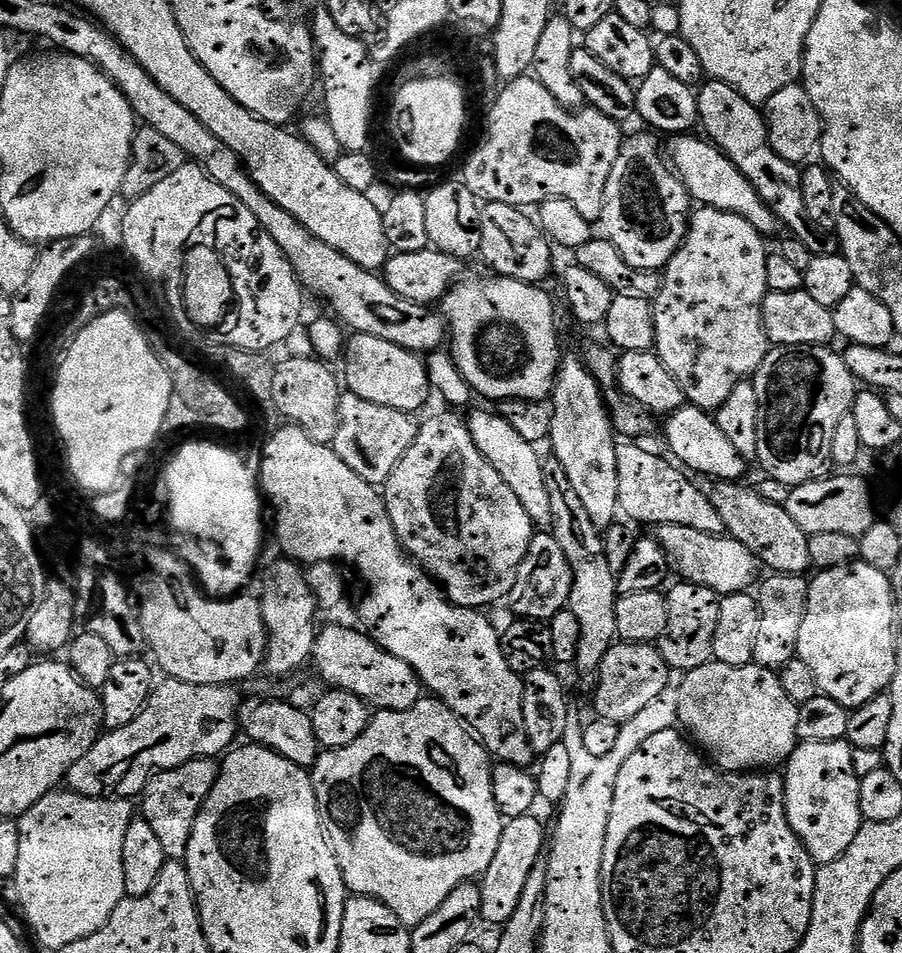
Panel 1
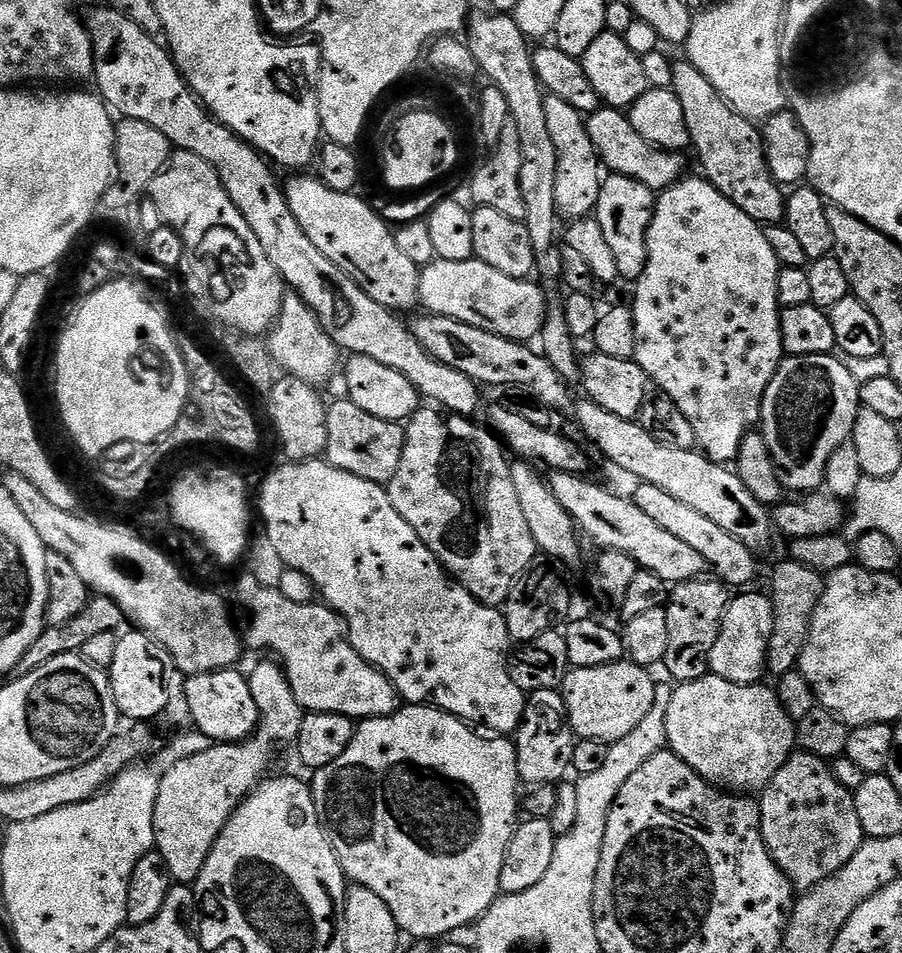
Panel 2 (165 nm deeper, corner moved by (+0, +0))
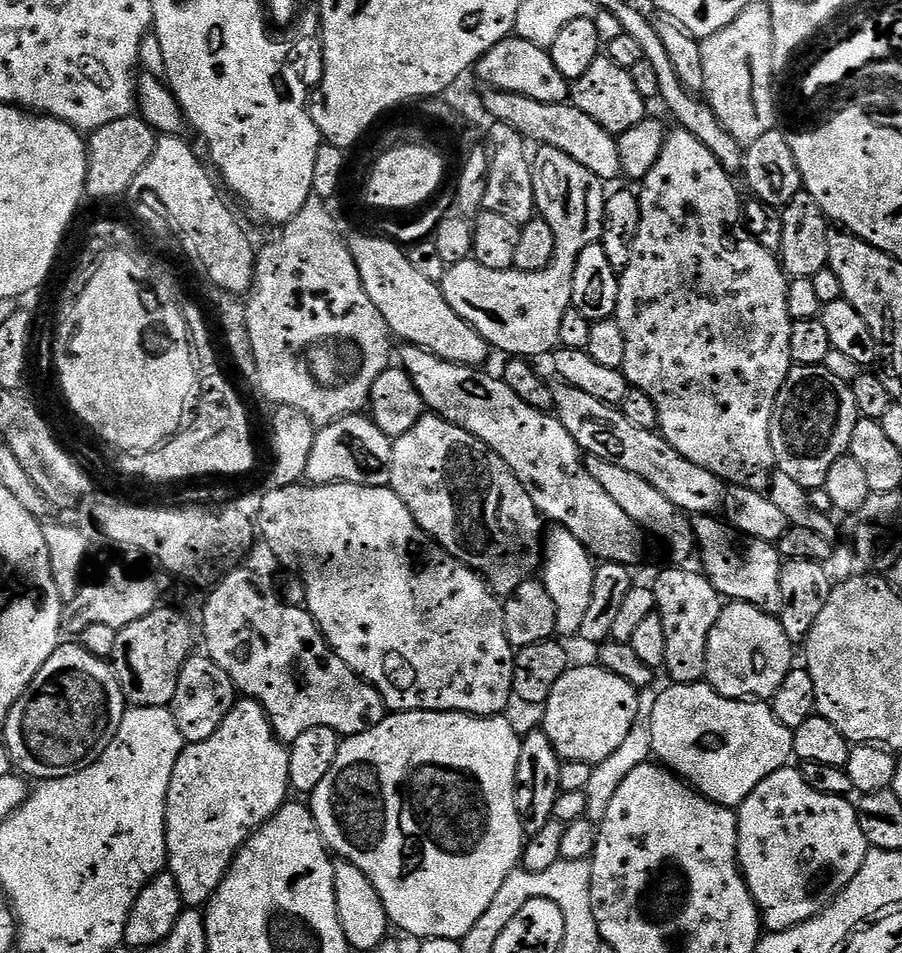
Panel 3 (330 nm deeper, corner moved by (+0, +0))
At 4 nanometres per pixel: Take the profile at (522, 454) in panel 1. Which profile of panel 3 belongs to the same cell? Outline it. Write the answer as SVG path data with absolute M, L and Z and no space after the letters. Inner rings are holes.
M552 526L549 529L542 540L542 579L546 588L550 590L550 598L554 598L557 633L561 637L575 637L586 622L590 594L594 594L594 574L597 565L588 547L578 542L578 538L570 534L570 530L559 526Z

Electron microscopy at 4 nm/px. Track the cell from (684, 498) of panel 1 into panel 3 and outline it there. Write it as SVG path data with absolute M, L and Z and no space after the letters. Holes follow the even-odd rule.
M696 514L691 517L692 535L696 537L696 548L700 560L702 571L708 577L708 581L720 591L721 597L727 598L732 602L742 604L752 604L755 608L761 608L763 612L773 614L779 613L780 610L780 565L782 557L776 544L768 544L758 538L743 536L737 532L730 524L723 519L717 518L712 514Z

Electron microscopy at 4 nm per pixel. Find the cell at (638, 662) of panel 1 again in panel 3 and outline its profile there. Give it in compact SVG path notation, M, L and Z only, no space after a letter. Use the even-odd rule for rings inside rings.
M595 663L592 664L584 664L581 668L569 666L562 674L562 678L558 678L554 690L550 690L550 698L542 706L542 712L544 712L542 730L547 733L561 761L573 760L595 766L601 764L606 758L610 758L610 754L614 754L614 750L622 746L626 734L630 734L638 718L640 692L626 678L599 667Z

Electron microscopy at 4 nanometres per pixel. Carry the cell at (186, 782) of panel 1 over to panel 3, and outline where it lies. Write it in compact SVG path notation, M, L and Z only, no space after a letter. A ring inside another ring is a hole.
M247 698L237 699L222 726L218 726L210 738L197 744L188 744L182 750L174 766L166 798L166 868L172 873L174 882L178 882L178 894L187 907L199 909L207 905L222 878L226 878L232 859L241 846L289 799L288 750L289 745L277 738L264 707L257 700Z

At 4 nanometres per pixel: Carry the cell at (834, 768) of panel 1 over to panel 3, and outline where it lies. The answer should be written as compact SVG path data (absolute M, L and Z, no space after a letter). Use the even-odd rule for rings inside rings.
M792 767L774 770L774 774L758 782L758 786L754 786L751 794L741 802L736 818L736 860L768 932L790 930L818 915L846 887L850 878L862 870L862 862L870 847L866 834L862 834L862 826L858 826L857 805L842 796L818 794L818 790L806 782L803 771Z

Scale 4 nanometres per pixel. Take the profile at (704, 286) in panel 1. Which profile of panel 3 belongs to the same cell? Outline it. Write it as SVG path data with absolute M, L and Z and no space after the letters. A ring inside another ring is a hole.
M683 130L667 133L664 149L654 162L650 174L646 174L638 188L640 197L640 221L638 234L634 238L634 246L630 250L630 262L619 273L618 306L614 319L622 326L622 338L626 338L626 362L623 374L629 385L642 390L654 402L656 413L660 419L658 431L664 441L682 458L694 462L694 466L702 466L702 470L710 470L718 479L729 485L737 484L750 490L764 492L770 483L776 459L770 442L770 426L778 394L786 382L788 372L794 366L790 354L790 330L792 319L786 306L788 297L789 277L786 275L777 253L766 250L744 227L742 219L742 199L732 185L733 177L721 166L718 158L694 138L694 134Z

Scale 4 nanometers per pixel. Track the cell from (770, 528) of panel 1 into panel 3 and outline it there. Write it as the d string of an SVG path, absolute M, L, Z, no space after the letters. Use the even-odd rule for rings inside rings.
M563 382L552 384L554 415L560 419L562 426L570 430L570 438L579 446L581 453L606 458L606 462L614 462L614 466L622 466L622 470L630 470L630 474L638 474L658 494L666 494L674 506L678 506L685 514L716 514L723 509L725 481L718 479L710 470L702 470L702 466L694 466L674 446L664 441L664 437L656 430L642 430L642 426L634 426L634 422L626 419L619 407L598 402L591 394L582 390L574 390L574 386Z

